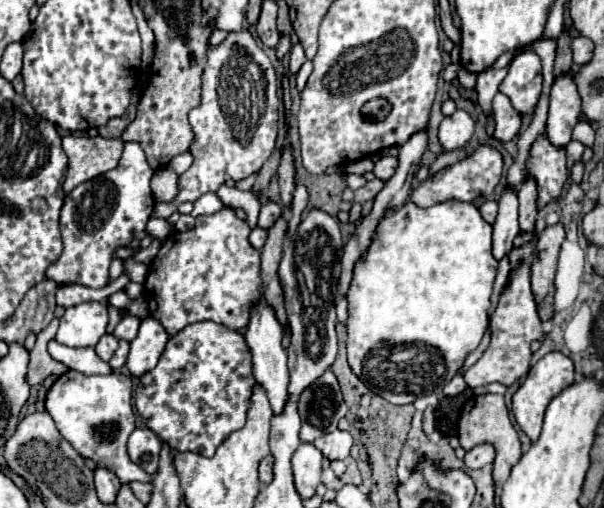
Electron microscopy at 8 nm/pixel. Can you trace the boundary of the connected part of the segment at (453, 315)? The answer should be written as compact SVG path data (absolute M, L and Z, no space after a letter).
M448 200L430 208L418 208L412 202L406 202L404 206L388 212L376 226L374 232L374 240L368 246L366 254L362 258L358 258L358 262L354 264L354 276L350 282L350 290L348 290L348 338L346 338L346 346L348 346L348 364L352 368L352 372L378 396L382 396L384 400L388 400L390 404L410 404L420 396L426 396L430 392L434 392L438 386L444 386L450 382L450 378L460 370L460 366L464 364L466 356L476 350L476 346L480 344L486 328L488 328L488 308L490 308L490 294L492 294L492 286L494 286L494 278L496 278L496 268L498 262L494 260L492 252L492 226L488 222L484 222L484 218L480 216L478 208L474 204L468 202L458 202L458 200Z

